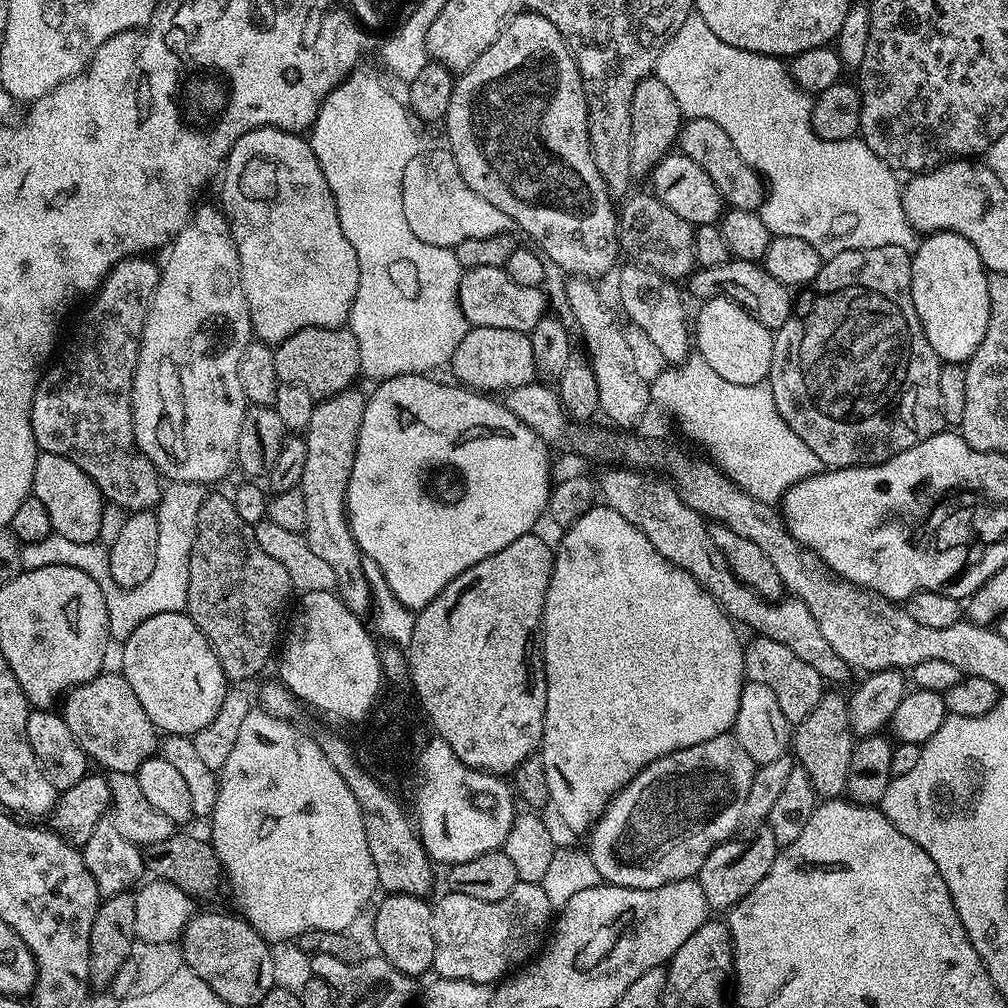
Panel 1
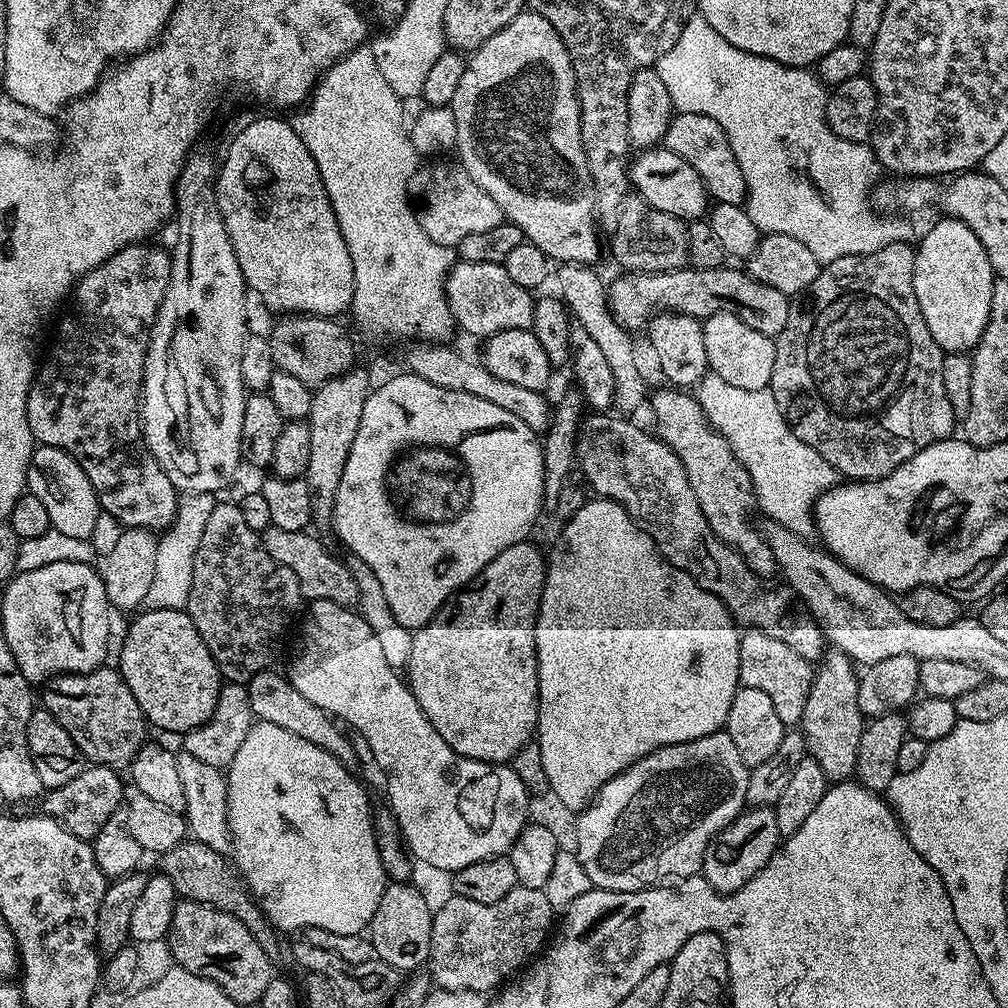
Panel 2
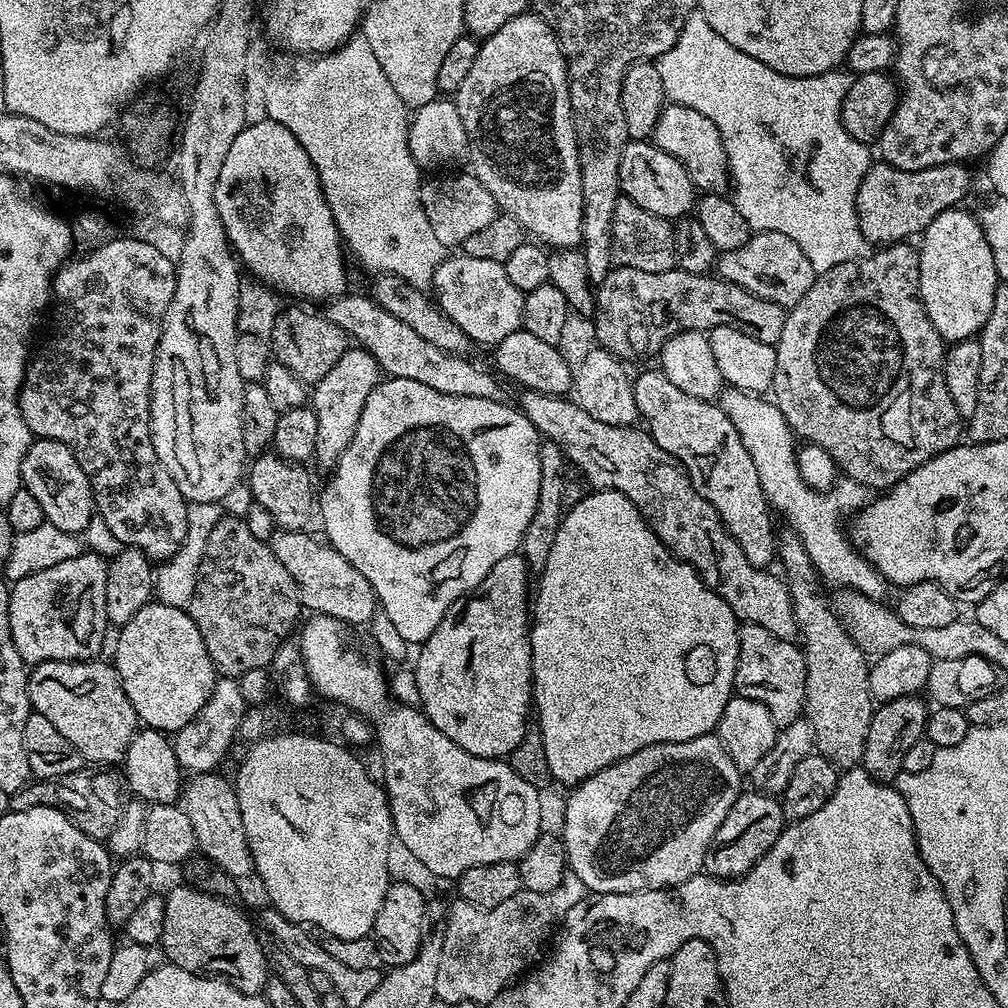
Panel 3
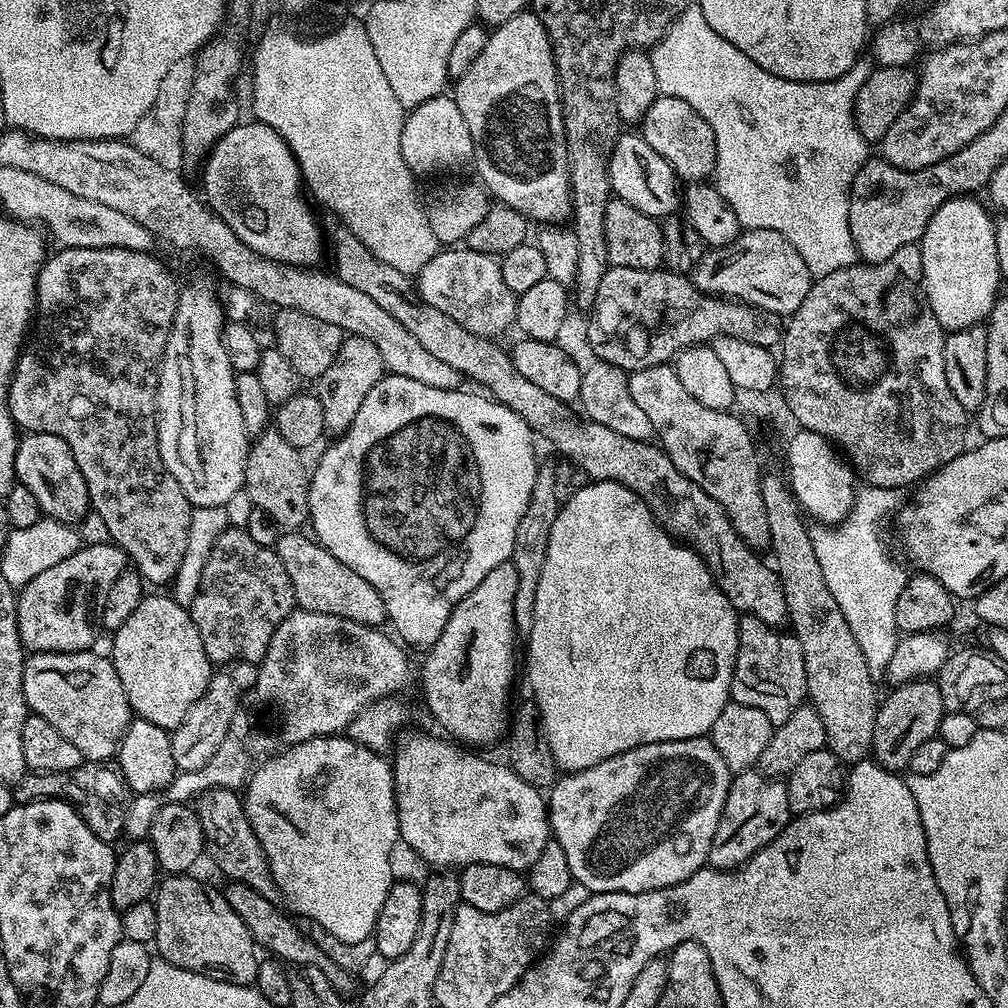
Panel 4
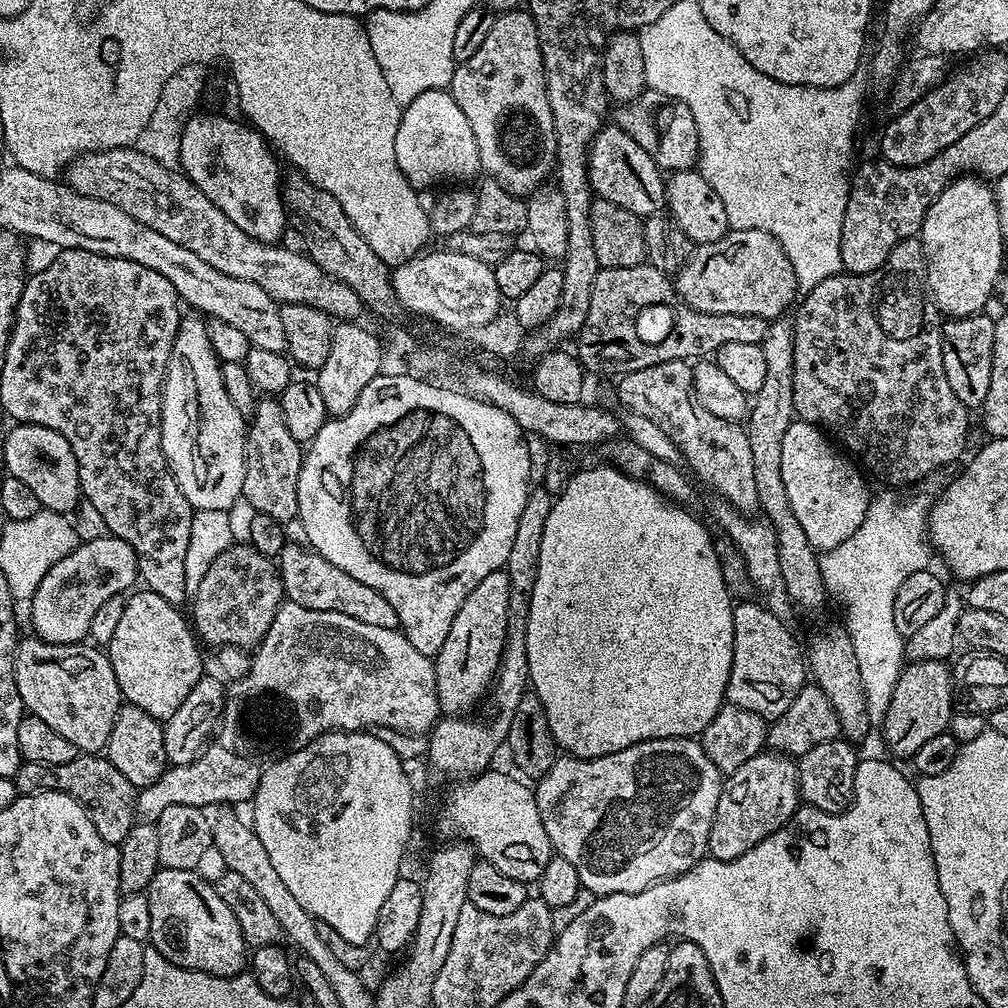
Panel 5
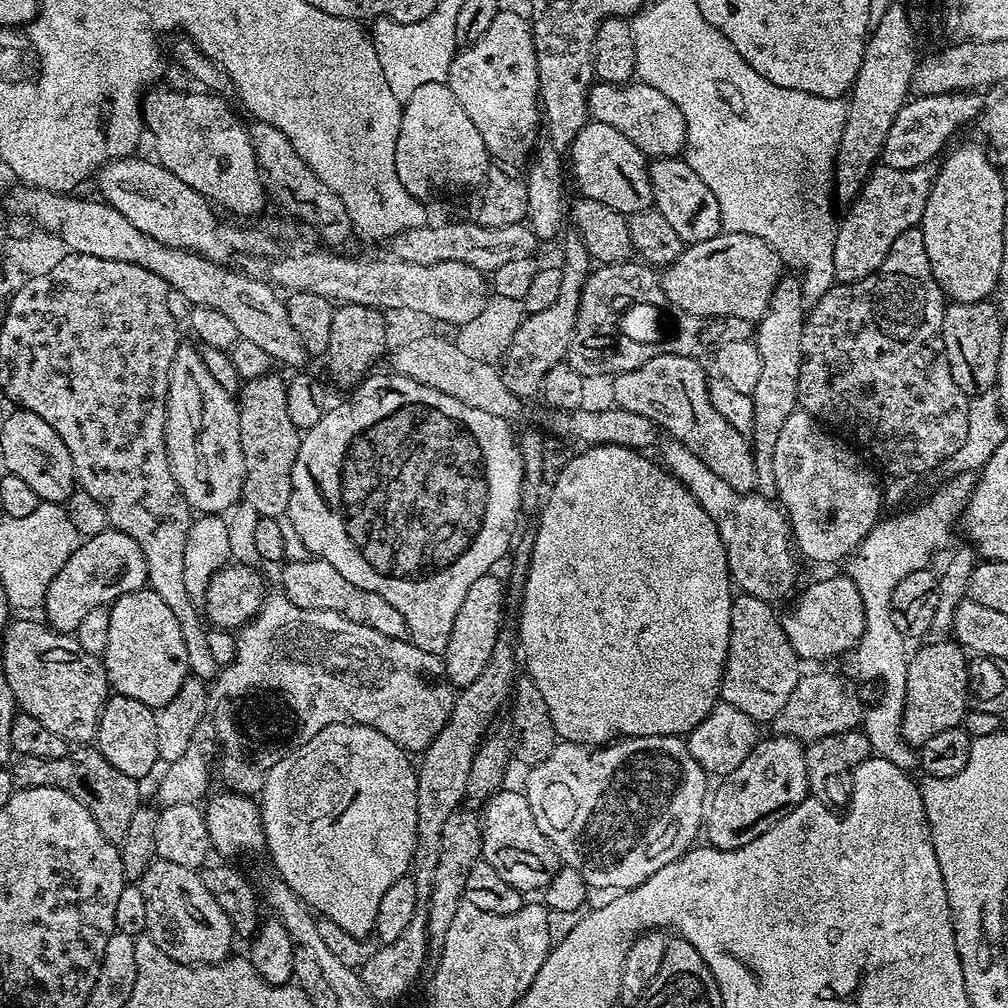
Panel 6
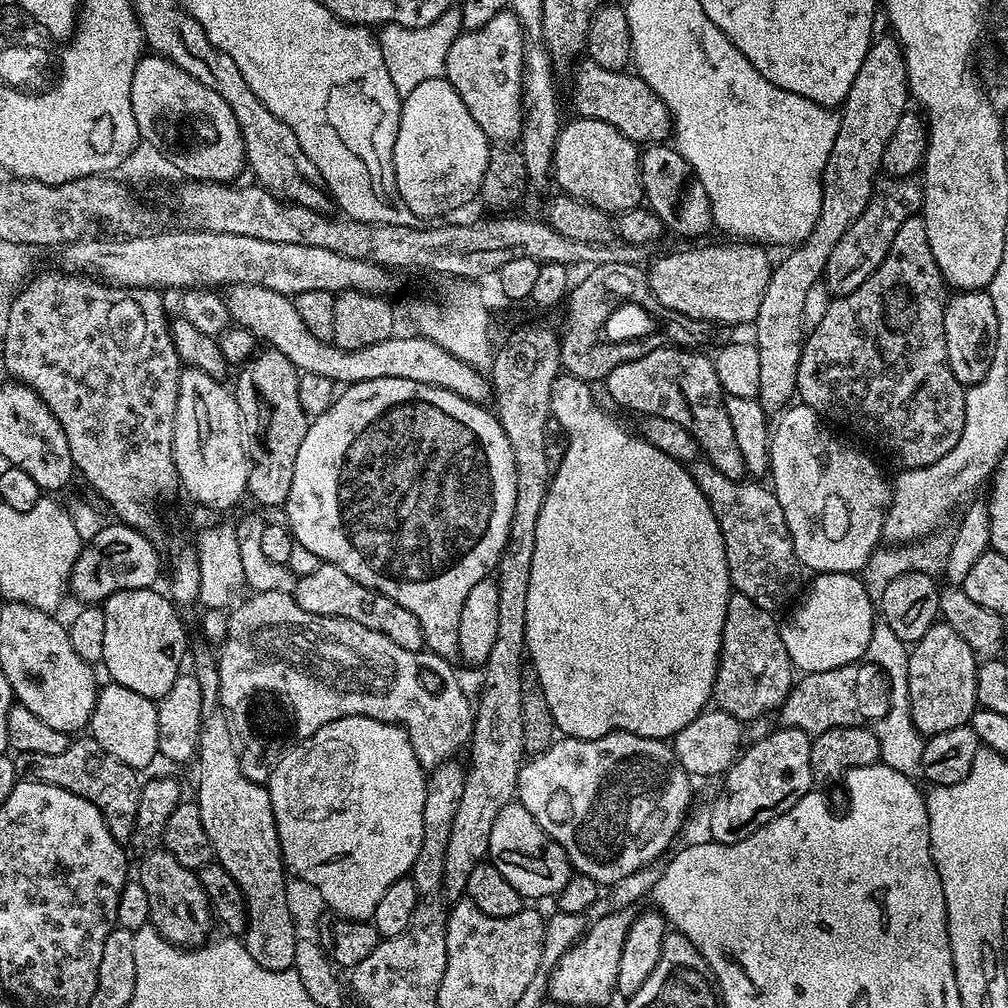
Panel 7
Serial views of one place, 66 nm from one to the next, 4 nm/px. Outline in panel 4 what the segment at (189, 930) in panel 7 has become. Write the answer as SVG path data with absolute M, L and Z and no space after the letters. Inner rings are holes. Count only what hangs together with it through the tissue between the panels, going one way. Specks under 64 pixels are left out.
M168 874L156 885L154 948L156 943L159 959L215 980L255 985L258 945L250 930L246 930L246 922L234 914L219 887L211 888L194 877L192 874Z

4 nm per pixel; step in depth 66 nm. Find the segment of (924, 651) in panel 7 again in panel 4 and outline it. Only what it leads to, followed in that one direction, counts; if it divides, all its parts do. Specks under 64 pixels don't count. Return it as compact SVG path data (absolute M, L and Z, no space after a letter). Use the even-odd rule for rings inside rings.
M935 679L911 680L895 685L888 697L879 701L874 718L874 738L872 739L871 759L891 772L903 773L908 768L914 750L922 742L937 739L937 732L946 709L942 702L940 687Z

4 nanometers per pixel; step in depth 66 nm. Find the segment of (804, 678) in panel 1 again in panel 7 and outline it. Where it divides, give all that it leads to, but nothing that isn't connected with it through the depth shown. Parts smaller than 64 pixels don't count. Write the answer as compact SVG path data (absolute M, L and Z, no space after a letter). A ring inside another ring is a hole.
M729 595L720 661L712 687L715 707L737 716L742 722L758 720L767 717L767 712L775 713L779 709L793 683L794 667L783 646L777 617L746 596Z

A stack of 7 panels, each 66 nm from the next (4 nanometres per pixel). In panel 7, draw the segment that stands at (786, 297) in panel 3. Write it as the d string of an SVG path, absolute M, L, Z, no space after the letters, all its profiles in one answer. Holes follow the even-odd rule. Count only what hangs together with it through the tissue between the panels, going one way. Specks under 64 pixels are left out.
M728 242L732 244L708 244L705 248L688 248L685 252L672 252L669 256L660 256L652 264L652 269L647 269L646 279L648 288L652 291L657 305L662 309L669 308L672 312L677 312L678 317L685 320L695 320L707 322L709 324L748 324L751 325L758 314L758 306L762 306L762 294L766 294L766 286L770 282L770 274L772 273L773 261L768 261L768 256L763 252L765 249L756 242Z

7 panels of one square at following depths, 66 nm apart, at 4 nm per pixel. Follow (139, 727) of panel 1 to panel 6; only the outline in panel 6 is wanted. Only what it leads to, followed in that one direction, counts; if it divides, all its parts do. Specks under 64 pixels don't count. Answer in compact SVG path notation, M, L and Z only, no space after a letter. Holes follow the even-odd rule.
M13 619L2 633L2 671L10 682L19 711L30 714L42 726L62 734L73 745L95 741L100 715L110 695L108 675L101 657L84 652L71 635L61 634L47 623Z

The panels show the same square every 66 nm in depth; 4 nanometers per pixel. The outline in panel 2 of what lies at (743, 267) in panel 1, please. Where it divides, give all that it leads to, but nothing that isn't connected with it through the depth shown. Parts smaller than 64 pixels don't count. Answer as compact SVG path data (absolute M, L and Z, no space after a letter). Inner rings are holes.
M685 266L673 272L629 272L625 271L616 281L607 285L608 308L618 323L629 330L643 329L649 323L652 314L676 313L681 316L703 318L713 316L715 312L737 304L738 314L746 326L754 326L762 334L770 337L779 336L786 326L790 311L790 298L772 286L766 286L748 275L743 267L711 268L702 270ZM740 307L740 308L739 308ZM649 308L649 313L644 313Z

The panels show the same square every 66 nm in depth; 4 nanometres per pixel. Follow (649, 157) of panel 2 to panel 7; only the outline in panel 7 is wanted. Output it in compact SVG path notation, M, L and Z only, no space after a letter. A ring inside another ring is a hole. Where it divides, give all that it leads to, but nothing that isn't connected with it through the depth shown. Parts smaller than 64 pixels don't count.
M585 116L572 118L569 124L567 121L554 146L552 176L563 195L585 200L590 206L609 214L639 208L644 200L637 145L614 130L610 122L598 122Z

